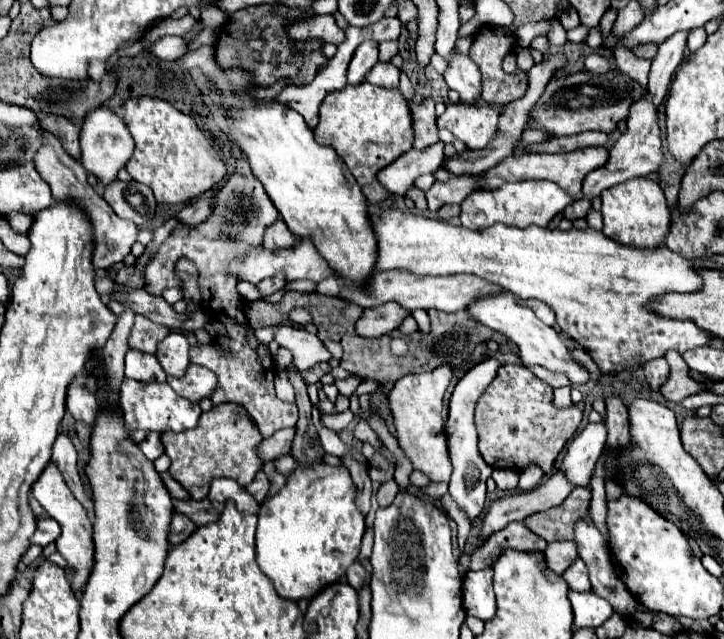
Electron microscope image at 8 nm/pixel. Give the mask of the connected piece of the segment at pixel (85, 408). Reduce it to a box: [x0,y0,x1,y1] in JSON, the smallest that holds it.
[67,375,99,427]

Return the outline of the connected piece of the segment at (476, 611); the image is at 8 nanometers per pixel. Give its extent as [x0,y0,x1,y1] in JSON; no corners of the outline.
[463,569,495,621]

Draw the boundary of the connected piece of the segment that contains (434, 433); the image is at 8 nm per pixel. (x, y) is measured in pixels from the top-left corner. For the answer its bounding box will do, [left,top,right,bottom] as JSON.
[389,367,453,483]

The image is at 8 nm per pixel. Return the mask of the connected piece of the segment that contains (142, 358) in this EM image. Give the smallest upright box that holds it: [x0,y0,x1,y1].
[125,349,167,383]

